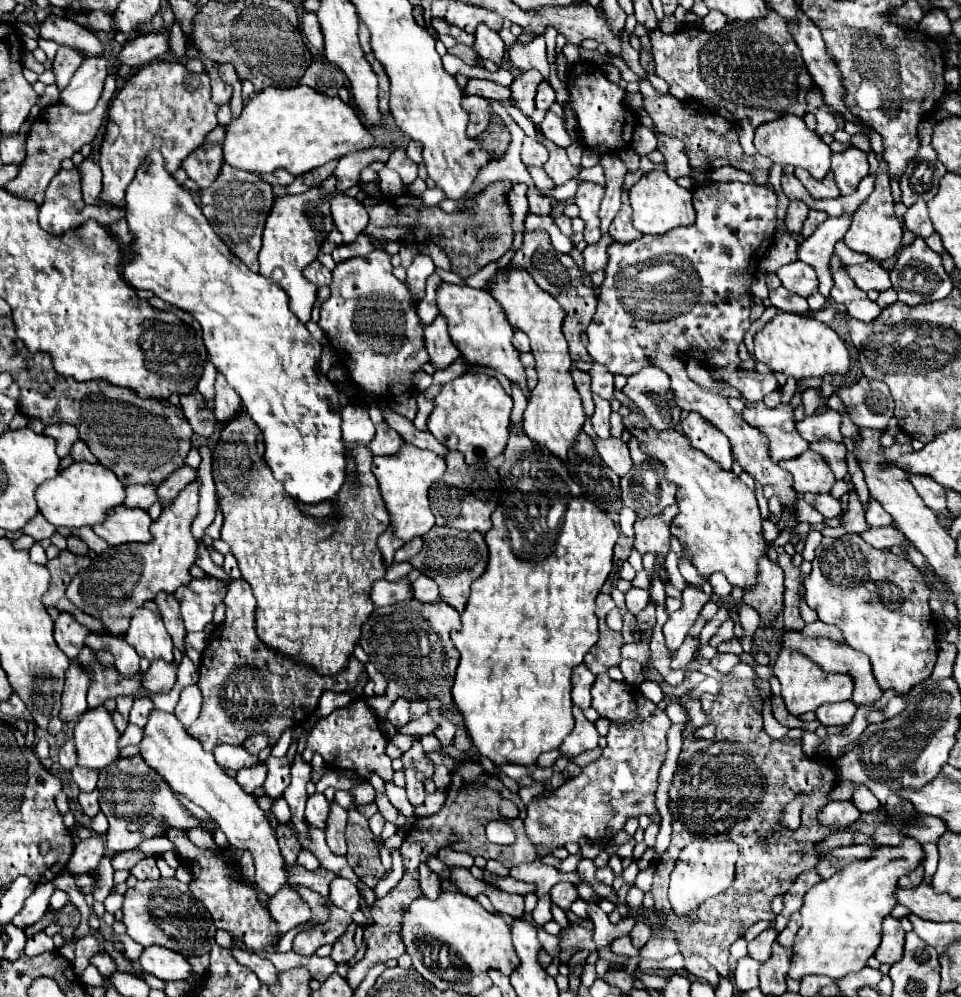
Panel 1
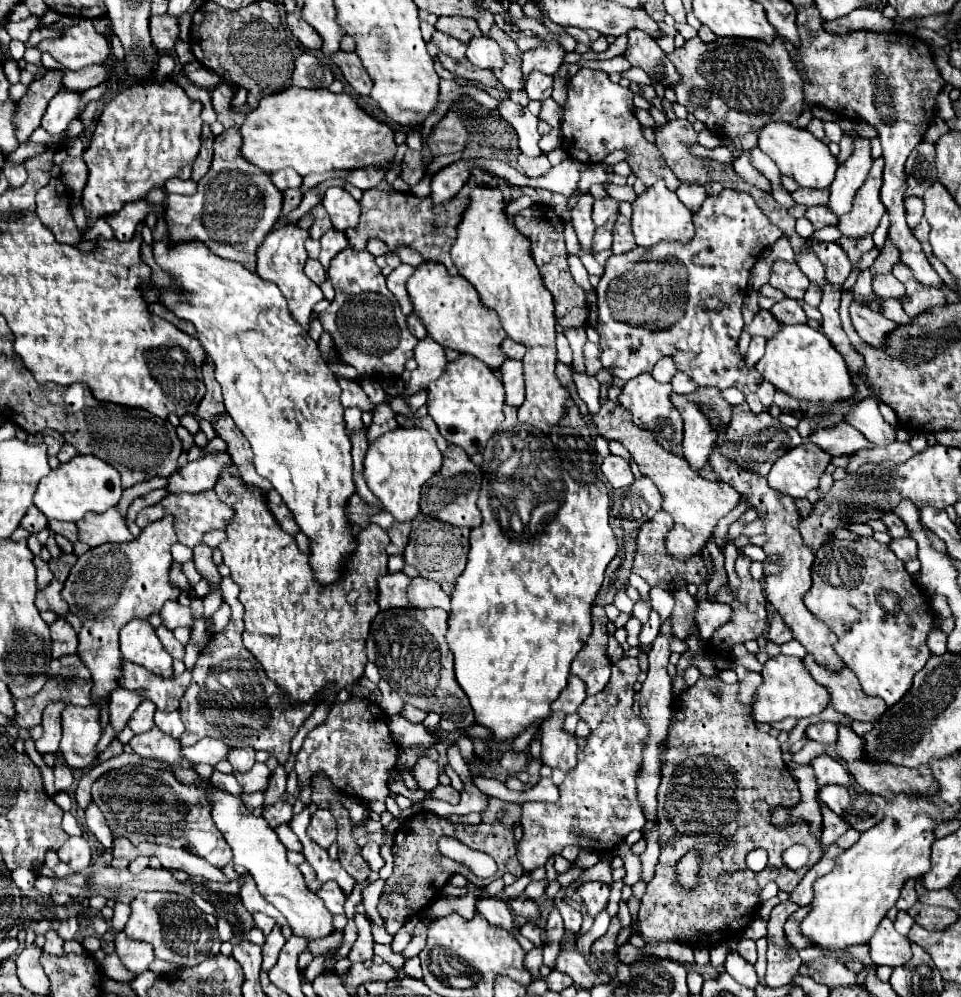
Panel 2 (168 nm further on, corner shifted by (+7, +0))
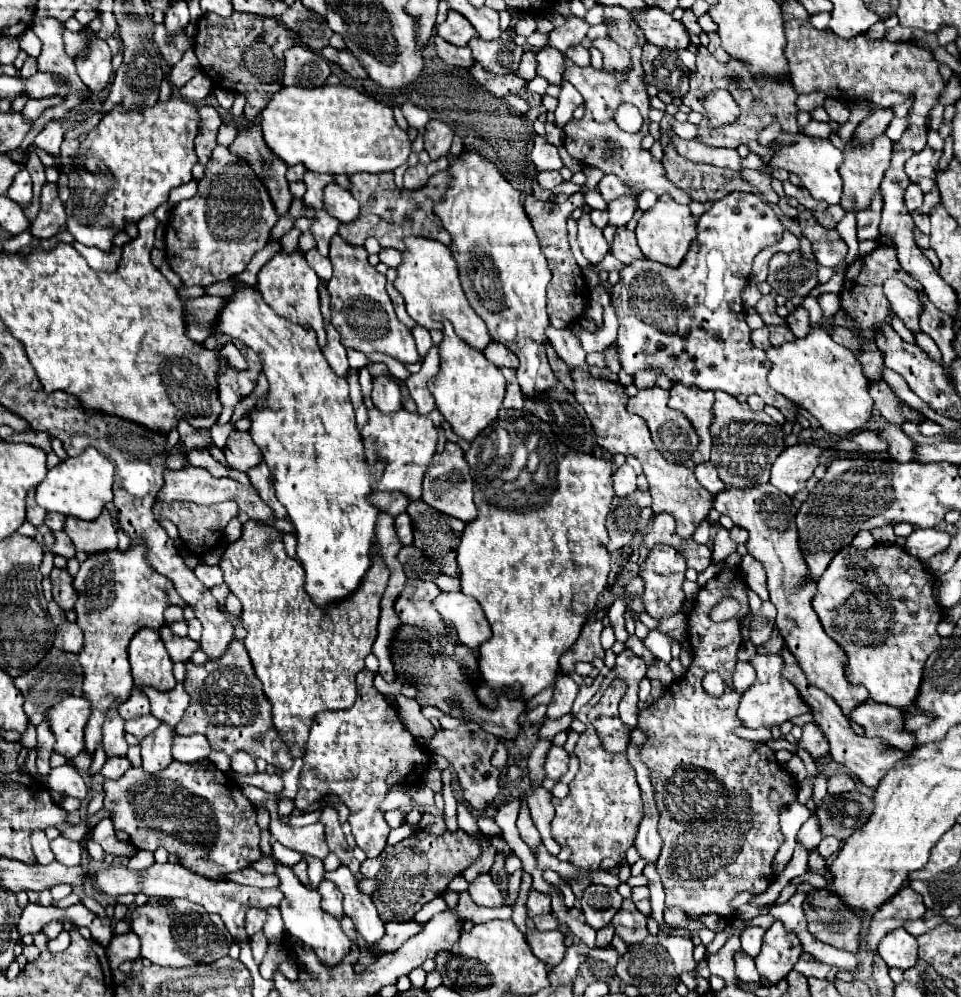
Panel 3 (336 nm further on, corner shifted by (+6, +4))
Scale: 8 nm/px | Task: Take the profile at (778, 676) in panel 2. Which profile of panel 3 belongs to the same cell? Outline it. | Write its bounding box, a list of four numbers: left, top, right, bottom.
[738,655,810,729]

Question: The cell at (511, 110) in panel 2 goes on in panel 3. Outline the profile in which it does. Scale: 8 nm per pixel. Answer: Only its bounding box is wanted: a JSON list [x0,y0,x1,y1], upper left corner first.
[530,135,564,171]

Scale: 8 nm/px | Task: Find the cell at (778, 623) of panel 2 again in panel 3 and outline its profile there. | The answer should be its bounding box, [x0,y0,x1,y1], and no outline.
[758,629,784,653]

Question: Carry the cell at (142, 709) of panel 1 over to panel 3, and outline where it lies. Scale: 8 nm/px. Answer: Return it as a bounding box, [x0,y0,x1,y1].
[118,689,150,721]

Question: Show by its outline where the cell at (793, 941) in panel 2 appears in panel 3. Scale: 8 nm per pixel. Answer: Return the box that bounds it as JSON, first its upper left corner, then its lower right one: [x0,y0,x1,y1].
[804,889,860,953]

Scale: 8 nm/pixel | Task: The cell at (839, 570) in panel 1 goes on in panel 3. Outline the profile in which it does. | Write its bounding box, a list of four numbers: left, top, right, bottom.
[812,543,942,711]

